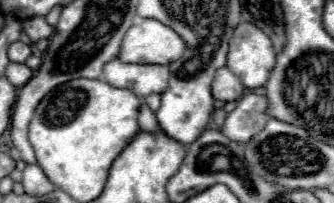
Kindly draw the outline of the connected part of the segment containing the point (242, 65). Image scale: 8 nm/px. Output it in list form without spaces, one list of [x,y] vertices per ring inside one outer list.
[[[250,22],[236,26],[228,50],[228,68],[254,90],[268,82],[272,66],[276,64],[276,52],[270,38]]]

